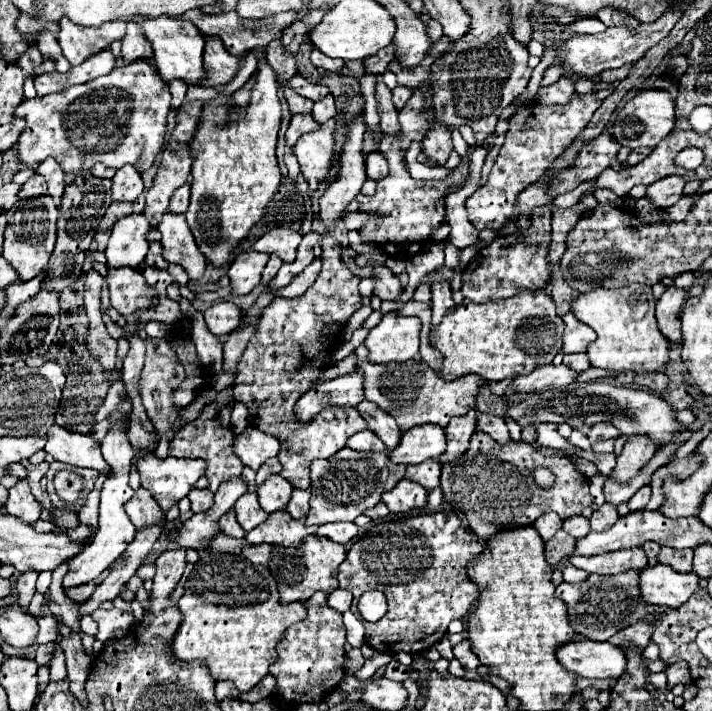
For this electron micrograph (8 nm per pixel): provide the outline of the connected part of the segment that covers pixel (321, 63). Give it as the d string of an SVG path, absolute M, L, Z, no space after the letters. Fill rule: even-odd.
M312 48L312 64L314 64L316 68L328 70L328 72L338 72L338 70L344 66L342 60L334 60L334 58L322 56L322 52L318 52L316 48Z

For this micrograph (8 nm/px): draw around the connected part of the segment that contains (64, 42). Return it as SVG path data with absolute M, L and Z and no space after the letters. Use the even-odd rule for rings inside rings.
M60 20L58 42L62 54L72 66L82 64L88 56L106 50L114 40L122 40L126 34L126 22L114 20L106 22L100 28L86 28L70 20Z

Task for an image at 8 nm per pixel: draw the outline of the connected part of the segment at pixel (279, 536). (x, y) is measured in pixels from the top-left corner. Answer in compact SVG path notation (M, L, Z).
M286 510L272 512L266 522L250 530L244 538L250 544L280 544L280 546L298 546L308 534L316 534L316 526L306 526L304 518L294 520Z

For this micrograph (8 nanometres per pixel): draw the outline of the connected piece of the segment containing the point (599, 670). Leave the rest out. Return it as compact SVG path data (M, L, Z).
M572 640L556 656L566 670L590 680L618 680L626 672L624 650L608 642Z

